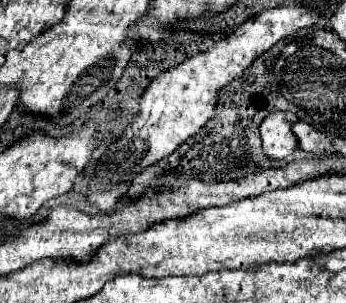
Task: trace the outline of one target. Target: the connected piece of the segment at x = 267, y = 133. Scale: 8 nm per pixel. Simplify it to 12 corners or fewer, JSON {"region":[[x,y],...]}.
{"region":[[292,112],[268,113],[260,125],[262,151],[286,159],[298,147]]}

